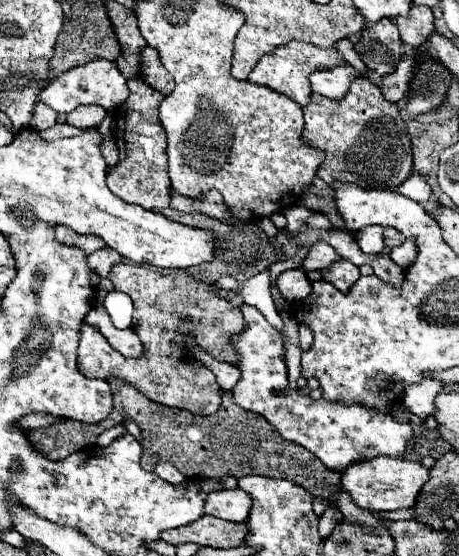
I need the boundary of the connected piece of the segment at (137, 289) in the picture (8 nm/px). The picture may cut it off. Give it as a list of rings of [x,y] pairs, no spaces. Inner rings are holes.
[[[120,263],[112,269],[110,281],[114,283],[116,291],[124,291],[134,303],[132,329],[142,339],[144,353],[136,359],[122,357],[118,351],[112,349],[112,345],[102,337],[102,333],[98,333],[92,325],[84,323],[78,347],[78,369],[82,373],[96,373],[94,377],[100,379],[124,379],[150,401],[168,407],[186,409],[198,415],[216,413],[220,407],[222,389],[218,387],[214,373],[206,369],[206,365],[190,351],[190,343],[198,345],[216,361],[232,363],[232,359],[238,359],[232,337],[246,329],[246,321],[240,309],[236,309],[230,301],[216,297],[214,285],[198,283],[184,271],[162,273],[142,265]],[[182,319],[192,321],[194,329],[180,333],[178,321]]]

